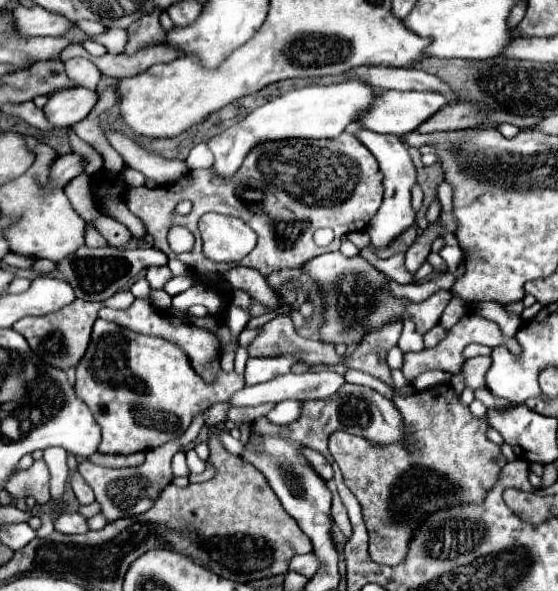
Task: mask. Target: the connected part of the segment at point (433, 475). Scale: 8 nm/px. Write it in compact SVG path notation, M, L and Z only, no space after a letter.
M441 384L441 386L435 386L435 388L429 388L425 392L415 392L411 396L401 396L401 394L393 394L393 404L397 406L397 410L401 412L403 416L403 428L405 428L405 438L397 444L371 444L367 438L363 436L353 436L349 432L335 432L331 434L329 438L329 452L331 456L335 458L335 462L339 464L339 470L343 472L343 480L347 484L347 488L355 494L355 498L359 500L361 504L361 510L363 510L363 520L365 520L365 526L367 526L367 532L369 532L369 554L371 554L371 560L381 564L381 566L399 566L405 562L407 558L407 548L409 548L409 542L413 540L417 528L421 526L421 522L441 510L441 508L449 508L449 506L461 506L461 504L483 504L483 498L485 494L497 484L499 480L499 474L501 474L501 468L507 464L507 458L501 454L501 448L497 444L493 444L487 436L485 436L485 430L489 426L487 418L475 418L467 406L461 404L459 396L455 394L455 390L451 388L451 384Z

